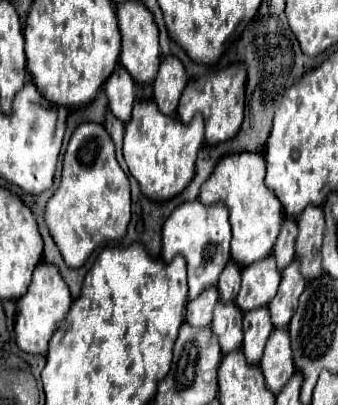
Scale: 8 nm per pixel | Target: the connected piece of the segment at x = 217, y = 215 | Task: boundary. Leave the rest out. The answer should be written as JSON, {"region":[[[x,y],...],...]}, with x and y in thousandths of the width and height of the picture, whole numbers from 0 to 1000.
{"region":[[[589,491],[536,501],[488,546],[476,630],[488,649],[506,649],[518,630],[547,635],[559,674],[559,743],[577,738],[607,709],[642,704],[648,674],[683,640],[678,595],[683,595],[683,556],[678,556],[678,516],[666,511],[666,501],[601,506]]]}

